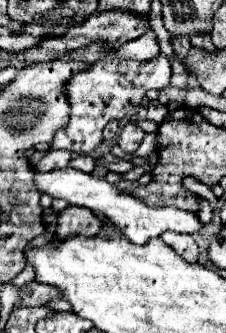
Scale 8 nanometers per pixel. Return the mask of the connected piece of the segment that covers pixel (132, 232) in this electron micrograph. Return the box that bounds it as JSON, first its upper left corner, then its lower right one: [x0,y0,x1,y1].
[36,166,202,244]

